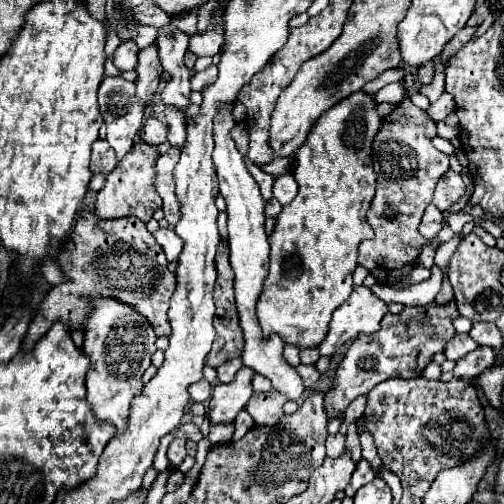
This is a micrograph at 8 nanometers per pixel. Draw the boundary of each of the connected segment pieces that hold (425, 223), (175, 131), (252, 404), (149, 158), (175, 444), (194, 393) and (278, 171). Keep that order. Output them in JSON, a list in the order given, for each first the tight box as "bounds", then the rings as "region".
[{"bounds":[419,203,443,239],"region":[[[431,203],[423,213],[423,219],[421,219],[421,225],[419,225],[419,233],[425,239],[433,239],[441,229],[441,219],[443,219],[443,213]]]},{"bounds":[165,105,185,147],"region":[[[165,105],[165,123],[169,125],[169,143],[179,147],[185,141],[185,113],[177,105]]]},{"bounds":[247,389,287,427],"region":[[[275,389],[267,393],[253,393],[247,403],[247,413],[255,419],[259,427],[275,427],[283,417],[283,405],[287,397],[281,397]]]},{"bounds":[95,141,161,223],"region":[[[135,141],[133,149],[117,163],[117,167],[109,173],[103,189],[97,193],[95,215],[99,219],[121,219],[121,217],[137,217],[147,223],[153,213],[161,207],[161,197],[155,191],[155,165],[159,151],[153,145],[145,145],[143,141]]]},{"bounds":[167,439,185,467],"region":[[[173,439],[171,445],[169,445],[169,451],[167,451],[167,457],[171,461],[171,467],[179,467],[181,461],[185,459],[185,439]]]},{"bounds":[189,379,211,403],"region":[[[201,379],[199,383],[193,383],[189,387],[189,397],[193,403],[207,403],[209,395],[211,395],[211,385],[205,379]]]},{"bounds":[261,158,293,177],"region":[[[277,158],[273,161],[261,166],[261,169],[275,177],[279,177],[293,169],[293,161],[291,158]]]}]

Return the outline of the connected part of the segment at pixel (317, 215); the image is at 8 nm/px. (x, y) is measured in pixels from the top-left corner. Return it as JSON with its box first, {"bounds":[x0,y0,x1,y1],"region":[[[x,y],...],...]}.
{"bounds":[257,91,381,349],"region":[[[357,91],[325,111],[311,127],[307,141],[297,149],[293,175],[299,183],[299,193],[277,215],[275,229],[269,237],[271,267],[257,299],[257,319],[265,339],[277,333],[283,343],[295,345],[297,349],[319,347],[329,329],[331,313],[349,299],[353,291],[351,275],[357,265],[357,245],[373,237],[373,229],[367,225],[365,215],[375,195],[377,177],[371,163],[371,141],[377,127],[381,127],[381,117],[375,113],[373,97]]]}

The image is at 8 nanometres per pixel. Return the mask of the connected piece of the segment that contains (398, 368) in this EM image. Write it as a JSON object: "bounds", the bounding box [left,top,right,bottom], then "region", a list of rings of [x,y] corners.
{"bounds":[325,299,459,419],"region":[[[453,299],[443,305],[433,301],[423,307],[403,307],[403,311],[397,315],[385,313],[381,321],[381,329],[369,335],[361,333],[361,337],[357,337],[349,345],[345,357],[339,361],[339,367],[335,371],[335,383],[325,393],[325,411],[329,419],[335,419],[341,413],[345,413],[347,405],[355,397],[367,395],[375,385],[387,379],[421,377],[425,367],[433,361],[433,357],[437,353],[443,353],[449,339],[455,335],[453,321],[457,317],[459,311]]]}

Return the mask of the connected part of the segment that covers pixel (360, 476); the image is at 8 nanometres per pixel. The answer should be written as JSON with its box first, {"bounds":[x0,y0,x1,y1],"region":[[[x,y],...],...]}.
{"bounds":[345,459,375,497],"region":[[[361,459],[359,465],[355,467],[355,471],[353,471],[351,483],[345,487],[345,495],[347,495],[347,497],[353,497],[359,487],[363,487],[365,483],[371,483],[373,479],[375,479],[375,473],[373,473],[371,465],[369,465],[365,459]]]}

